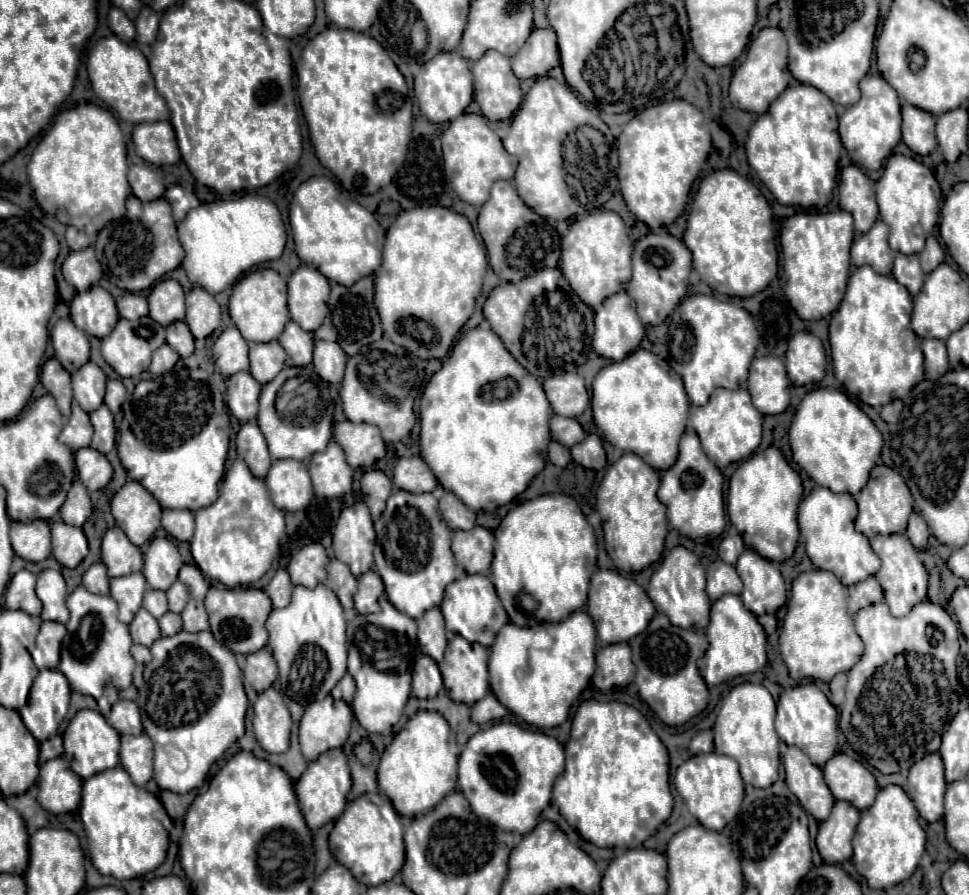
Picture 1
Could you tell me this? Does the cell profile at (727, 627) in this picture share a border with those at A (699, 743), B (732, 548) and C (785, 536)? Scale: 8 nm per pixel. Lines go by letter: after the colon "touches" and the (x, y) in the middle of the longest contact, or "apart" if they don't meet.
A: apart
B: apart
C: apart

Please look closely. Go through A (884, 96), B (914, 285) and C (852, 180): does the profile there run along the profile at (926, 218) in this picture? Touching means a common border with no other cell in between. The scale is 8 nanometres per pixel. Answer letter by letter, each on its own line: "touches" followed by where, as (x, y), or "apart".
A: touches (885, 160)
B: touches (906, 253)
C: touches (875, 198)

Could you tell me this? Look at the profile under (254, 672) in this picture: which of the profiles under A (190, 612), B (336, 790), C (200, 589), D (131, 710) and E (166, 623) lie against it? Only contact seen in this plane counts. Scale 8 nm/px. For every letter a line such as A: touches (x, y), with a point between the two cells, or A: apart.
A: apart
B: apart
C: apart
D: apart
E: apart

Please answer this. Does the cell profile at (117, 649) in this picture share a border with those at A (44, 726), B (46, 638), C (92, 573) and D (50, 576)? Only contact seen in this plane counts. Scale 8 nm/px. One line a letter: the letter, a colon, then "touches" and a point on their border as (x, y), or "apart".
A: touches (65, 677)
B: touches (61, 644)
C: touches (91, 592)
D: touches (67, 609)

